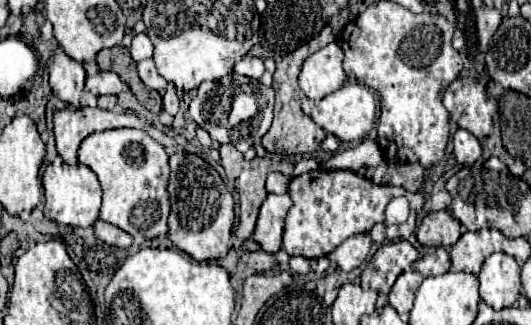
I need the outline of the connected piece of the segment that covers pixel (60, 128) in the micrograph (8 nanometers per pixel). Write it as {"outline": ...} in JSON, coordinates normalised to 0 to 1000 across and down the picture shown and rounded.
{"outline":[[[121,332],[102,345],[102,425],[117,492],[132,511],[147,505],[147,455],[154,431],[177,406],[215,394],[271,394],[249,345],[192,338],[192,332]]]}

